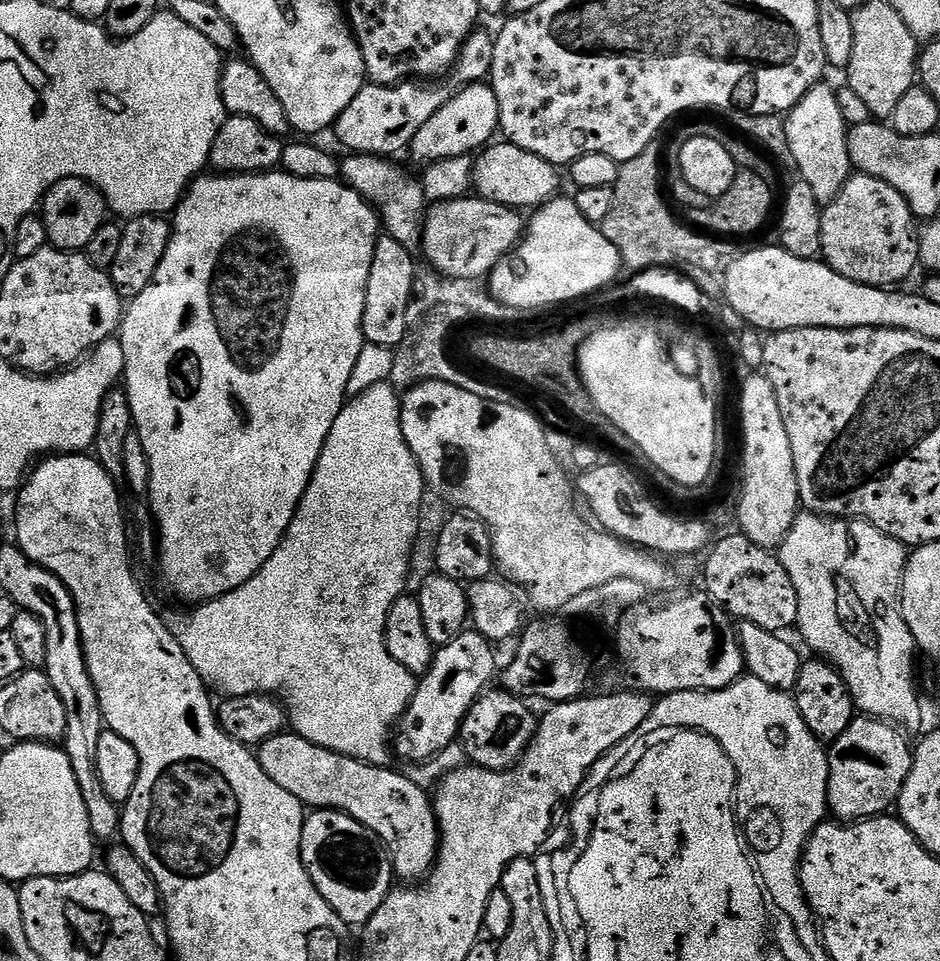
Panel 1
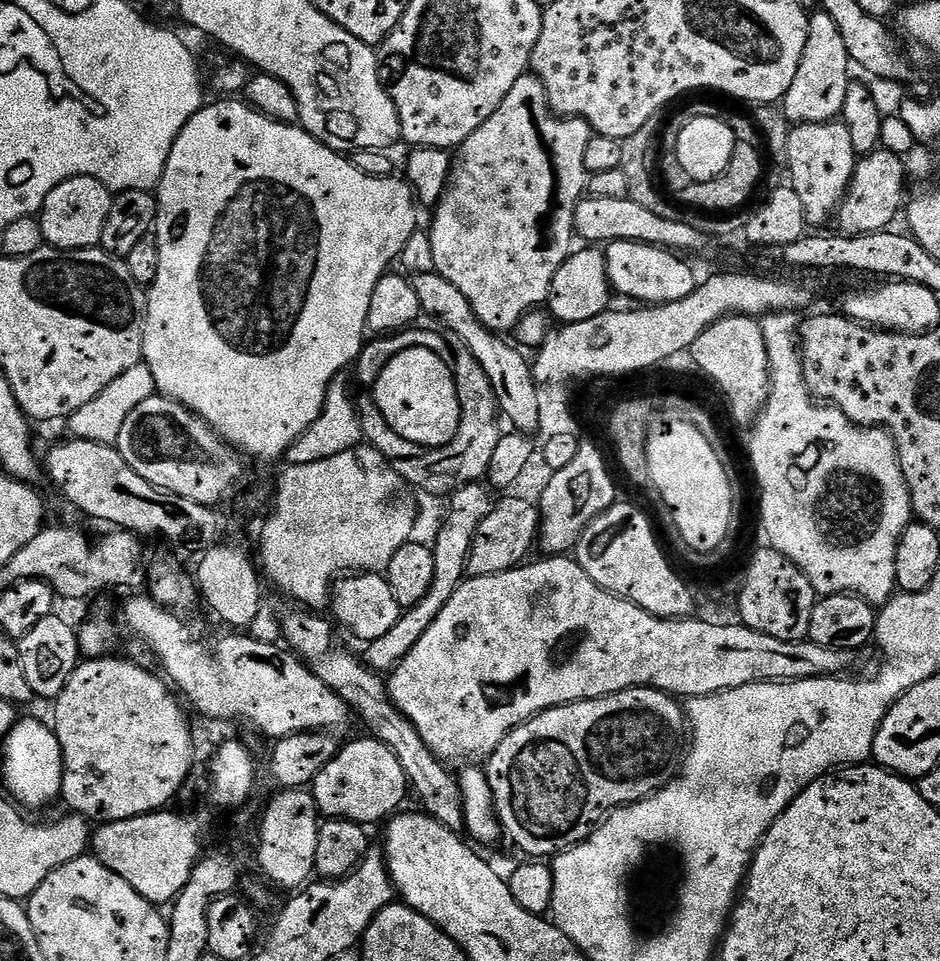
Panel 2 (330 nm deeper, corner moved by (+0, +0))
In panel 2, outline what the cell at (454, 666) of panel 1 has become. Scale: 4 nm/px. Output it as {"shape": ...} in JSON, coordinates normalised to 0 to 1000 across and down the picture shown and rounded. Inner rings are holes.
{"shape":[[[397,768],[379,770],[359,781],[354,791],[336,806],[330,817],[332,829],[336,831],[336,839],[346,850],[355,853],[376,853],[378,857],[395,860],[405,853],[412,854],[427,840],[430,827],[435,827],[436,819],[434,810],[429,803],[428,794],[406,771]]]}

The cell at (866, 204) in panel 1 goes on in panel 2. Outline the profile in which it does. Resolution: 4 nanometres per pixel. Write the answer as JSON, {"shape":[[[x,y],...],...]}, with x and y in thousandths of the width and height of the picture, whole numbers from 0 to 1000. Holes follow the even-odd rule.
{"shape":[[[897,127],[848,129],[843,133],[840,169],[836,179],[843,182],[840,194],[849,206],[853,206],[853,219],[857,219],[857,227],[865,238],[876,238],[880,234],[877,232],[890,224],[906,191],[912,165],[909,148],[904,148],[904,135]]]}

